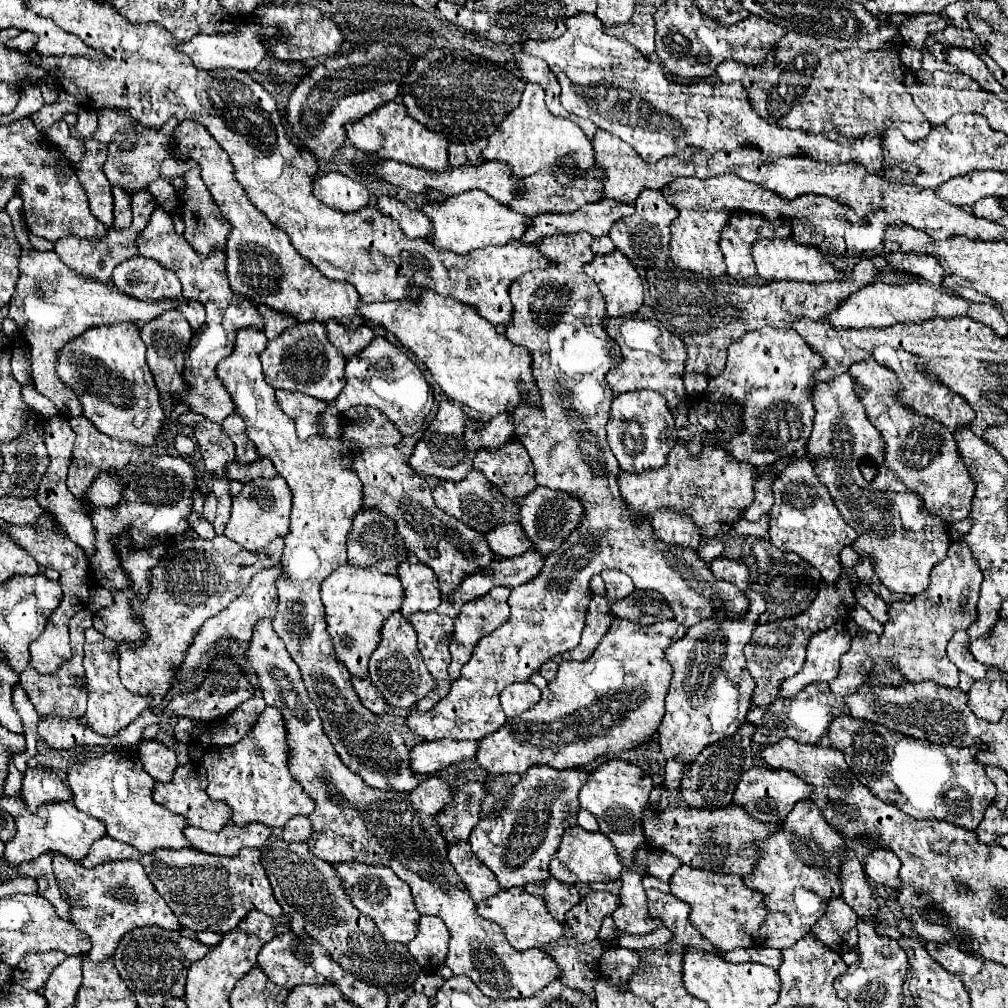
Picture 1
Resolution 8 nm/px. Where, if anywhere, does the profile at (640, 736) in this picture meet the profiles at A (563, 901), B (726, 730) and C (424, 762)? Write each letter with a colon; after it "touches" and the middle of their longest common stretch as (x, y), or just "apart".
A: apart
B: touches (670, 679)
C: touches (477, 749)

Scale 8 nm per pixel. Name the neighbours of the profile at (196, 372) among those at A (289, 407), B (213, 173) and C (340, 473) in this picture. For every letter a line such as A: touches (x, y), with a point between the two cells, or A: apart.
A: apart
B: touches (241, 293)
C: touches (228, 355)

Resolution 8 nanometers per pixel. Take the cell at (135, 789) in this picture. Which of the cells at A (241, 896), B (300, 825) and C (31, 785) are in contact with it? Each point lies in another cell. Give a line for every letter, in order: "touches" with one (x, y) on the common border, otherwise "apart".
A: touches (145, 853)
B: apart
C: touches (70, 790)

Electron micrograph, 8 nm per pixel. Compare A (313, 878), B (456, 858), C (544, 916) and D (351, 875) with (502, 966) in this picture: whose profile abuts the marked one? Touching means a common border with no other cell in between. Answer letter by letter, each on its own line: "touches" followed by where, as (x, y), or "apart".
A: touches (317, 855)
B: touches (460, 876)
C: touches (503, 932)
D: touches (394, 873)

